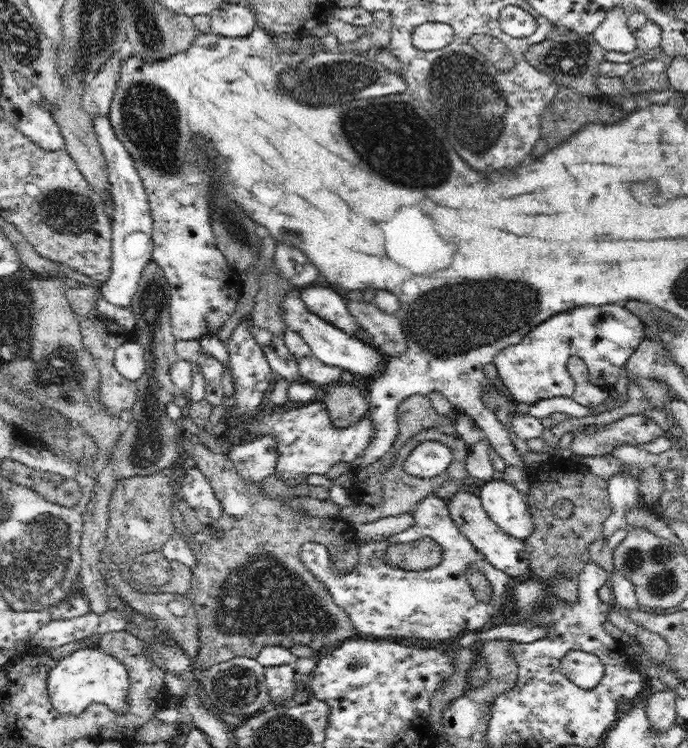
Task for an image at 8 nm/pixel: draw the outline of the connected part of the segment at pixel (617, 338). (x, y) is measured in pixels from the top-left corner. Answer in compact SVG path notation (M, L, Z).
M620 304L577 306L549 316L535 327L519 344L496 353L493 360L514 400L529 405L543 398L573 395L575 384L567 371L570 357L579 357L587 364L590 383L612 390L620 368L646 339L643 321Z

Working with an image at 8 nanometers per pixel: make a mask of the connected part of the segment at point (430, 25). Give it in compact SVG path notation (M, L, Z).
M430 21L412 32L412 42L421 51L435 52L453 41L453 28L446 23Z

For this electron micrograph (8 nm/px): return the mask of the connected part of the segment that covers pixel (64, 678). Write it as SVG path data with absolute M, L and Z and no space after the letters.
M86 646L59 658L48 671L47 692L53 708L63 715L79 715L91 703L104 704L118 715L129 712L129 677L125 664L98 646Z

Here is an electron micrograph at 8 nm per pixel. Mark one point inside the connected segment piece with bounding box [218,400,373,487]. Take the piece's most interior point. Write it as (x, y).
(308, 443)

